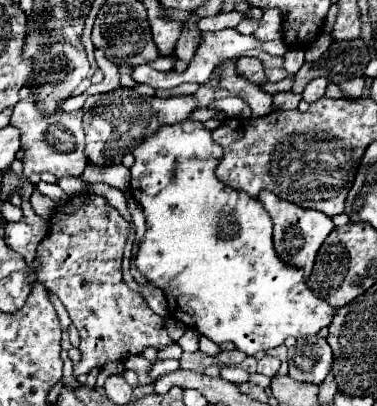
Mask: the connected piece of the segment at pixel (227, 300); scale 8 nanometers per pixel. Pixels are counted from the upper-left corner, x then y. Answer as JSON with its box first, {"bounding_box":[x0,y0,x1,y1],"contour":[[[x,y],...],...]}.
{"bounding_box":[130,120,334,356],"contour":[[[186,120],[186,122],[180,122],[180,124],[174,124],[174,126],[160,126],[154,134],[150,134],[150,138],[146,138],[138,148],[134,148],[134,166],[130,168],[132,172],[132,180],[130,180],[130,188],[132,188],[132,196],[138,200],[142,212],[144,212],[144,218],[146,218],[146,234],[144,234],[144,240],[140,244],[140,252],[134,260],[136,268],[148,278],[150,284],[154,284],[156,288],[160,288],[166,296],[166,302],[168,302],[168,310],[170,314],[184,322],[188,328],[194,328],[198,330],[202,336],[210,338],[214,344],[222,344],[222,342],[234,342],[236,348],[248,356],[260,352],[260,350],[270,350],[270,348],[276,348],[280,344],[284,344],[284,340],[288,336],[294,336],[294,338],[304,338],[304,336],[312,336],[312,334],[318,334],[322,328],[330,326],[332,318],[334,318],[334,308],[316,298],[310,288],[306,286],[304,282],[304,276],[302,276],[302,270],[292,266],[292,264],[286,264],[282,262],[282,258],[276,254],[274,250],[274,244],[272,244],[272,220],[270,220],[270,214],[262,208],[262,202],[258,198],[252,198],[248,192],[238,192],[238,202],[234,208],[228,206],[228,198],[232,192],[236,192],[234,188],[226,186],[222,180],[216,178],[216,166],[218,162],[222,160],[222,146],[218,146],[214,140],[212,140],[212,132],[208,128],[202,126],[202,122],[196,122],[196,120]]]}

